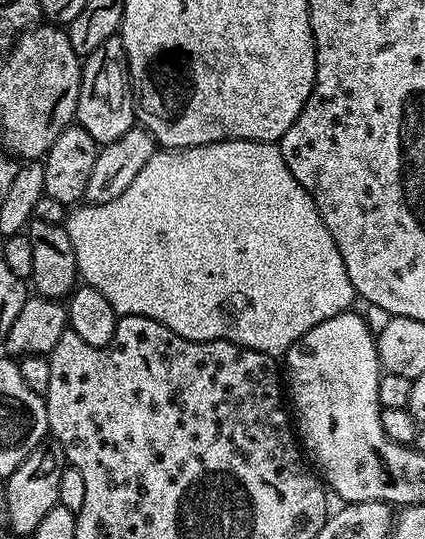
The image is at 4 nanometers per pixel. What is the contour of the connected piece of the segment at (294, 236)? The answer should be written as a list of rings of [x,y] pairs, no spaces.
[[[222,140],[216,144],[206,144],[205,146],[197,146],[196,148],[186,150],[181,148],[156,150],[149,158],[149,162],[145,162],[145,166],[141,166],[141,174],[137,174],[133,178],[133,182],[129,182],[126,190],[121,194],[117,194],[117,198],[113,198],[113,202],[105,202],[104,204],[84,203],[82,206],[72,207],[67,213],[65,227],[69,234],[69,242],[73,242],[73,254],[75,255],[77,270],[79,271],[78,279],[86,287],[105,294],[105,302],[109,302],[109,306],[113,306],[113,310],[119,316],[144,316],[145,318],[153,318],[186,340],[228,340],[230,344],[240,344],[243,348],[252,348],[272,358],[279,358],[288,351],[297,339],[308,334],[309,330],[320,325],[321,322],[325,322],[326,319],[348,311],[353,305],[351,303],[356,303],[357,300],[355,287],[353,286],[353,282],[349,282],[349,274],[345,270],[345,262],[341,262],[341,250],[337,250],[337,242],[333,242],[333,234],[329,234],[329,230],[323,227],[323,219],[319,211],[315,208],[313,198],[303,189],[301,182],[297,182],[297,178],[293,178],[289,166],[285,162],[285,158],[279,153],[279,145],[275,142],[265,140]]]

